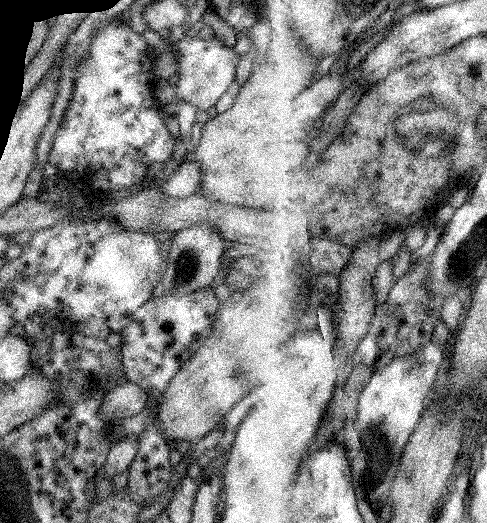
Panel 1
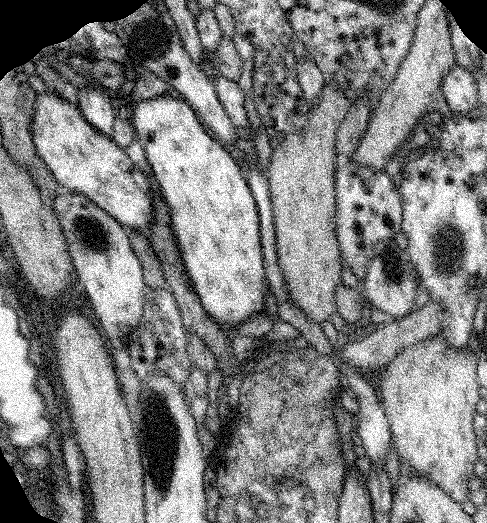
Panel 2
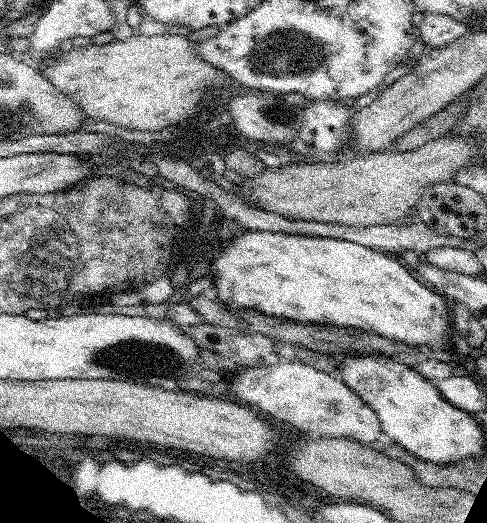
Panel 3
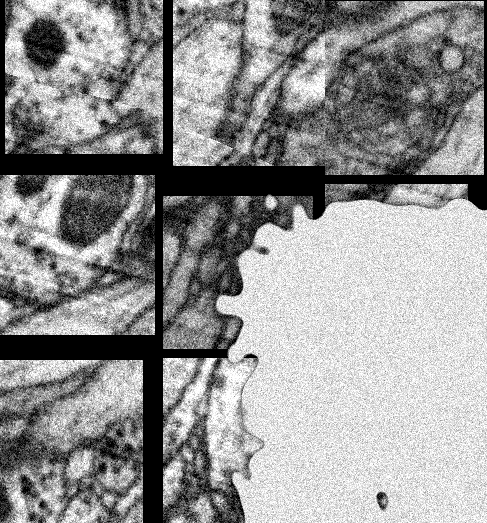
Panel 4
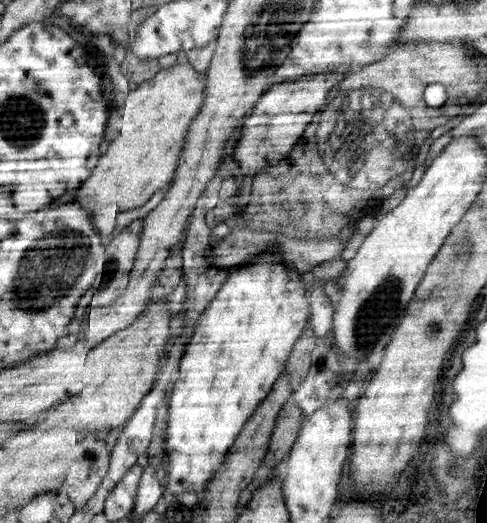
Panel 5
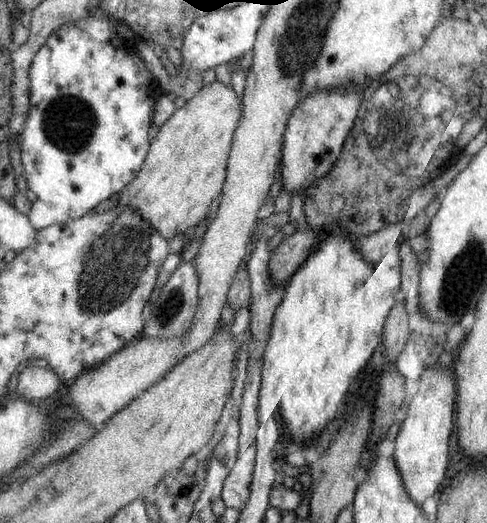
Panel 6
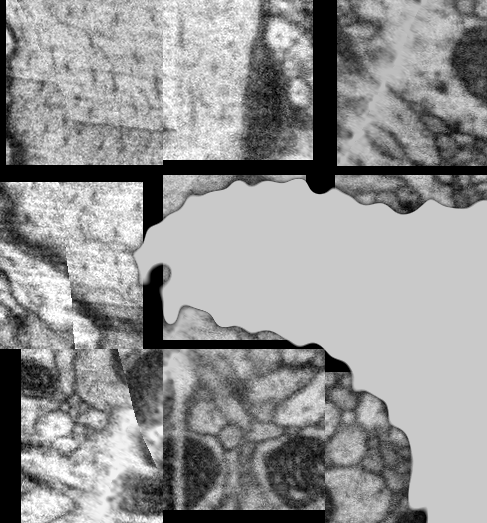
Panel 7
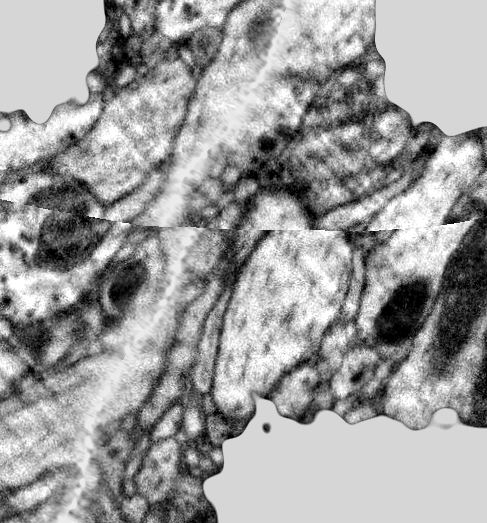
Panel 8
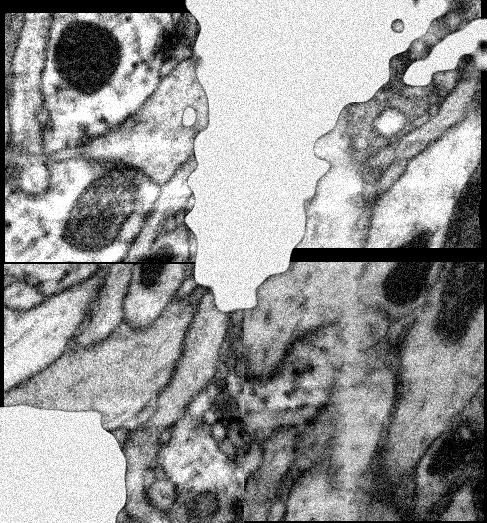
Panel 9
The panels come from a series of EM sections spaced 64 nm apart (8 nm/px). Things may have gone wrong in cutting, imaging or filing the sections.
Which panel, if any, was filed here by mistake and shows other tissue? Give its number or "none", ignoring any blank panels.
7

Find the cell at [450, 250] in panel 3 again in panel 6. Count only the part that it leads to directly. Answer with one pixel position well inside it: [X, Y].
[236, 489]

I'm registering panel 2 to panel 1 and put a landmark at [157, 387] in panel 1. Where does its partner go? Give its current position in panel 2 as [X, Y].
[335, 170]

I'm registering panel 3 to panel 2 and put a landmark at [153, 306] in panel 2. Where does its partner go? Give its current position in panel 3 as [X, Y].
[254, 352]

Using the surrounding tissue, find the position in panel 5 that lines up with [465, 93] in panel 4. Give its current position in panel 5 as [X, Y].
[447, 130]

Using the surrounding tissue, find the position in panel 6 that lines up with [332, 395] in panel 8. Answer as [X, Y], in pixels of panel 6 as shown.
[402, 382]

